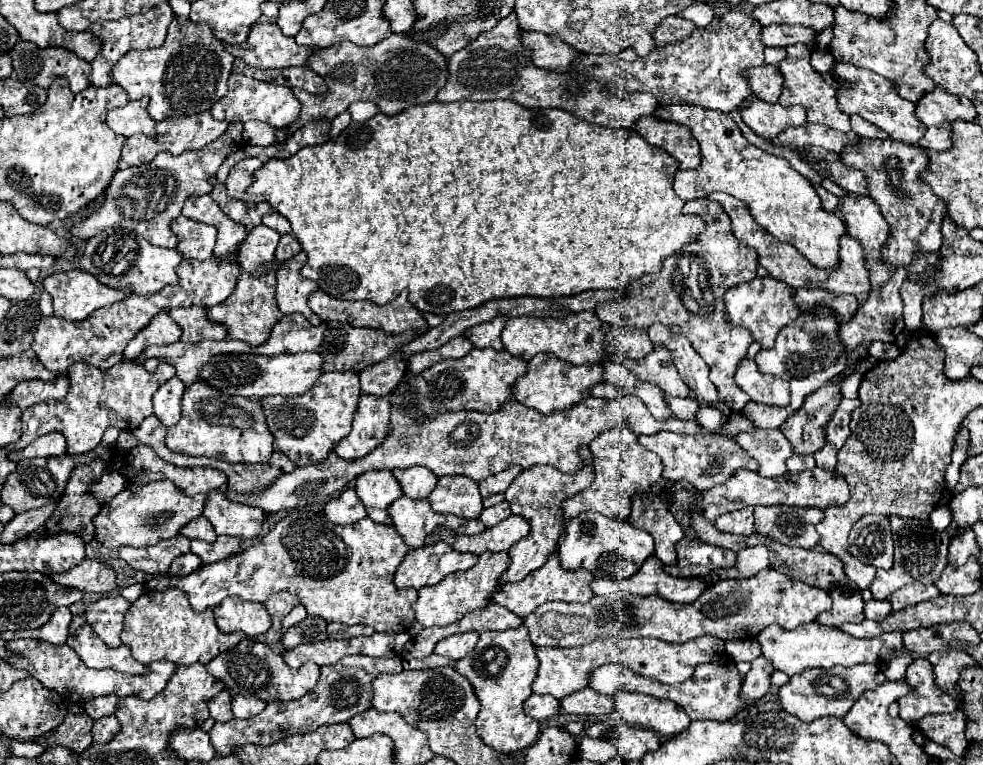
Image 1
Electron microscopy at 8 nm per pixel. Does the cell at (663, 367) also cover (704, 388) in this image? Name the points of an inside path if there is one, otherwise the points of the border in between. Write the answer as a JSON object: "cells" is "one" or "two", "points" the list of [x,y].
{"cells":"two","points":[[656,345],[665,345],[670,348],[674,365],[682,381],[689,387],[690,395]]}

